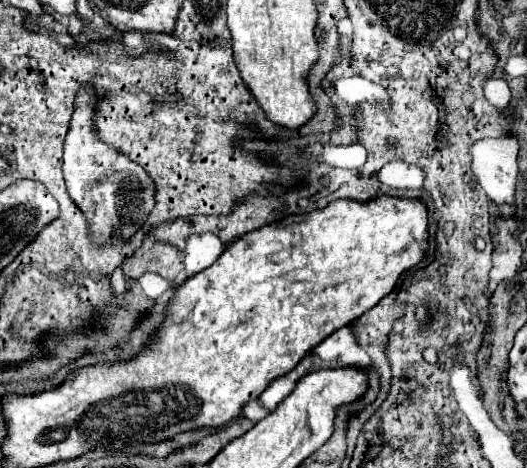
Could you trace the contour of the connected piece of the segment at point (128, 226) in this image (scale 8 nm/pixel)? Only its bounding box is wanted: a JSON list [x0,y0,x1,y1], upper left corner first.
[63,85,153,243]

